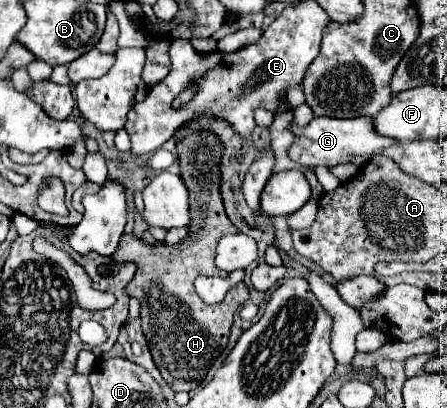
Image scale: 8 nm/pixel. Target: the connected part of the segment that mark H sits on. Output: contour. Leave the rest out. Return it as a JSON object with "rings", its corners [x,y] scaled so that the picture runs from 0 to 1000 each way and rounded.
{"rings":[[[461,324],[421,333],[416,343],[407,343],[398,353],[398,397],[403,397],[403,417],[407,417],[407,441],[412,441],[412,451],[425,471],[430,583],[416,583],[398,608],[385,608],[385,603],[371,603],[371,598],[336,603],[331,593],[304,583],[300,574],[273,574],[264,613],[255,618],[260,642],[304,642],[304,652],[309,652],[304,676],[282,701],[282,721],[304,725],[313,735],[318,804],[322,804],[340,877],[345,877],[362,926],[380,941],[380,951],[389,961],[430,961],[430,956],[443,951],[443,941],[456,931],[456,922],[465,917],[479,882],[501,863],[501,853],[510,843],[510,819],[515,819],[515,799],[519,799],[519,779],[523,779],[528,760],[559,730],[555,706],[515,706],[506,716],[506,730],[492,745],[456,745],[452,730],[434,711],[434,686],[447,672],[497,676],[497,681],[506,676],[497,662],[488,662],[479,652],[483,603],[488,603],[488,588],[497,578],[532,569],[532,559],[510,539],[510,529],[501,520],[501,505],[497,505],[492,471],[488,471],[488,456],[492,456],[492,426],[488,426],[492,382],[497,382],[497,353],[474,328],[461,328]]]}

